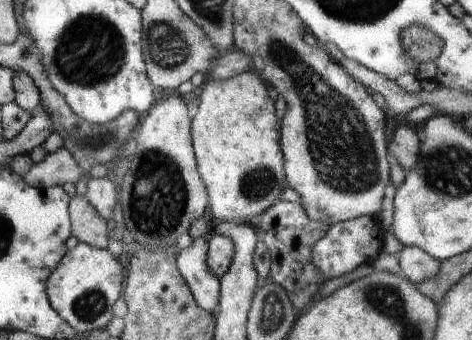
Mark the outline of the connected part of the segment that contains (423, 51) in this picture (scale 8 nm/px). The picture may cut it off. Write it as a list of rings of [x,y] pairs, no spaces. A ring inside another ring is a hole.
[[[413,24],[400,33],[400,42],[415,61],[433,61],[441,51],[443,42],[423,24]]]

